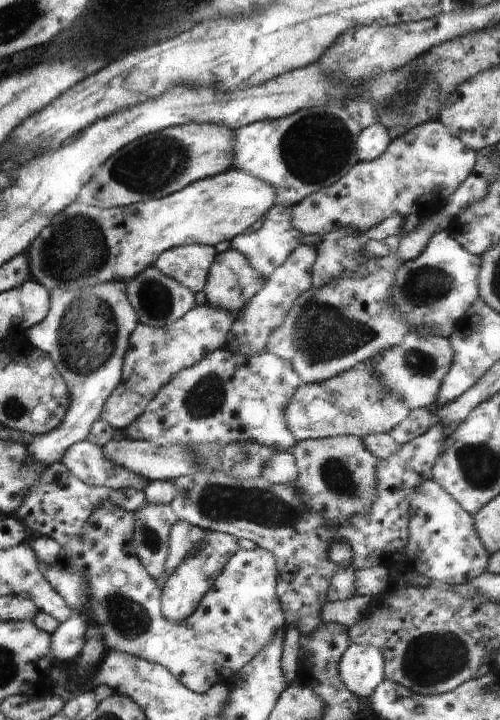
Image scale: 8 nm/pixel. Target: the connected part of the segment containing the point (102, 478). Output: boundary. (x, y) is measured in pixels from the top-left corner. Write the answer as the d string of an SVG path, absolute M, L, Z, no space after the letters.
M88 440L70 446L64 453L61 462L78 480L87 485L107 486L112 490L117 488L144 490L148 484L143 476L117 467L103 455L99 446Z

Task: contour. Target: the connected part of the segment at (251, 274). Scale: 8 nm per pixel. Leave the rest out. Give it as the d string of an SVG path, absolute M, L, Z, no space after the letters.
M228 249L216 253L214 262L209 268L207 281L203 291L206 293L207 303L217 309L232 311L240 314L243 306L262 288L263 280L260 273L250 264L247 256L239 250Z

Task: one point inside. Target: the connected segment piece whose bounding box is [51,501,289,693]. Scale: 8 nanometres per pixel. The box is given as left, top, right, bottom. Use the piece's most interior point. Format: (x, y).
(240, 614)

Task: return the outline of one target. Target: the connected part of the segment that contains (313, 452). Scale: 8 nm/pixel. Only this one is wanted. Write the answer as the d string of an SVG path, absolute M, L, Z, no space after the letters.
M354 435L302 439L292 450L298 469L297 489L309 509L320 513L331 527L349 524L352 516L367 516L377 501L379 458Z

